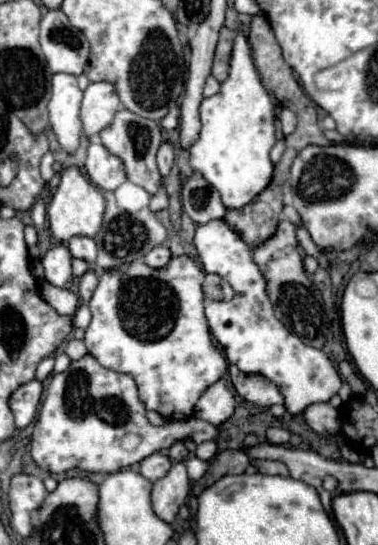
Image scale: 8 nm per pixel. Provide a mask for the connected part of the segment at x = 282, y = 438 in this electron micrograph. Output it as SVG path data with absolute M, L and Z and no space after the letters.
M269 428L267 430L267 440L271 444L279 444L279 446L289 444L289 438L291 438L291 432L285 428Z

